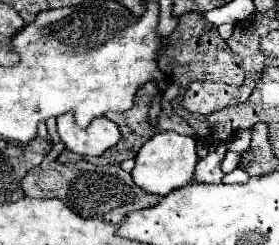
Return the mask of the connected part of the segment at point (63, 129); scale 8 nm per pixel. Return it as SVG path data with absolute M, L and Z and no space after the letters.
M61 115L57 117L57 133L67 151L89 157L101 155L121 139L117 125L107 117L97 117L89 123L87 129L79 129L73 123L73 115Z

